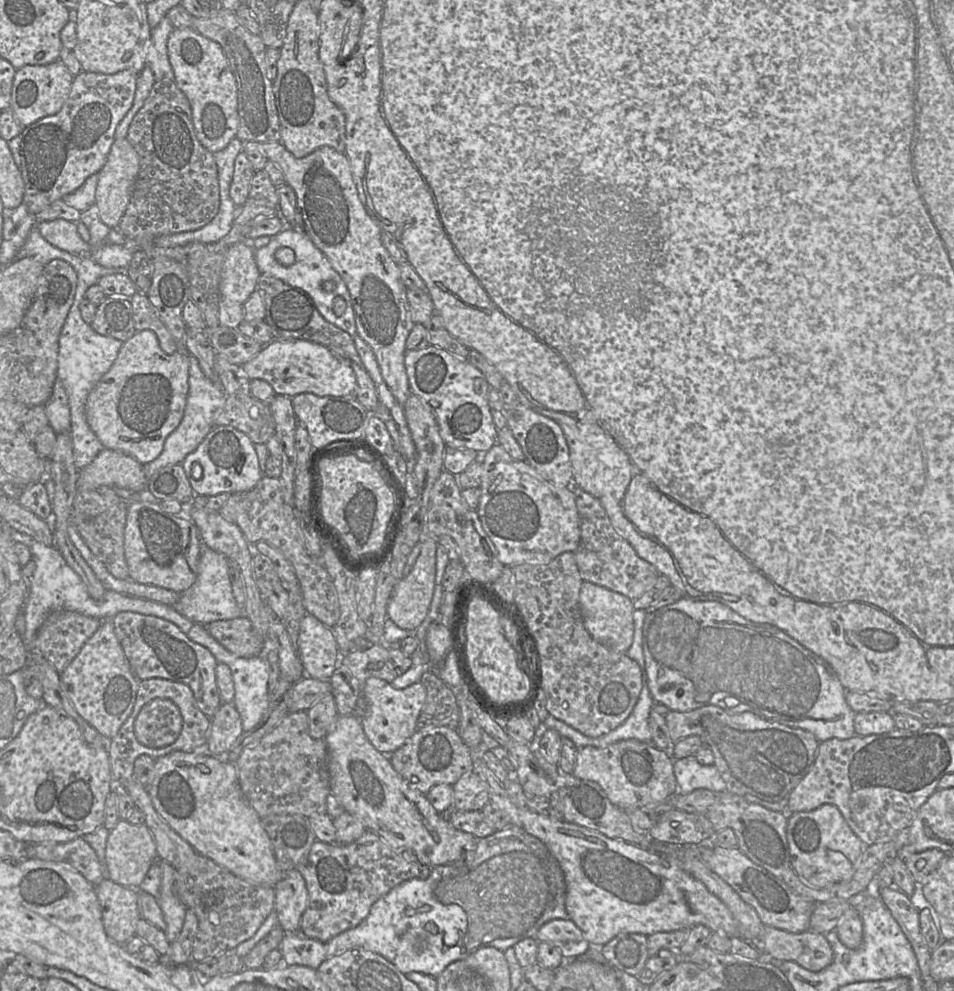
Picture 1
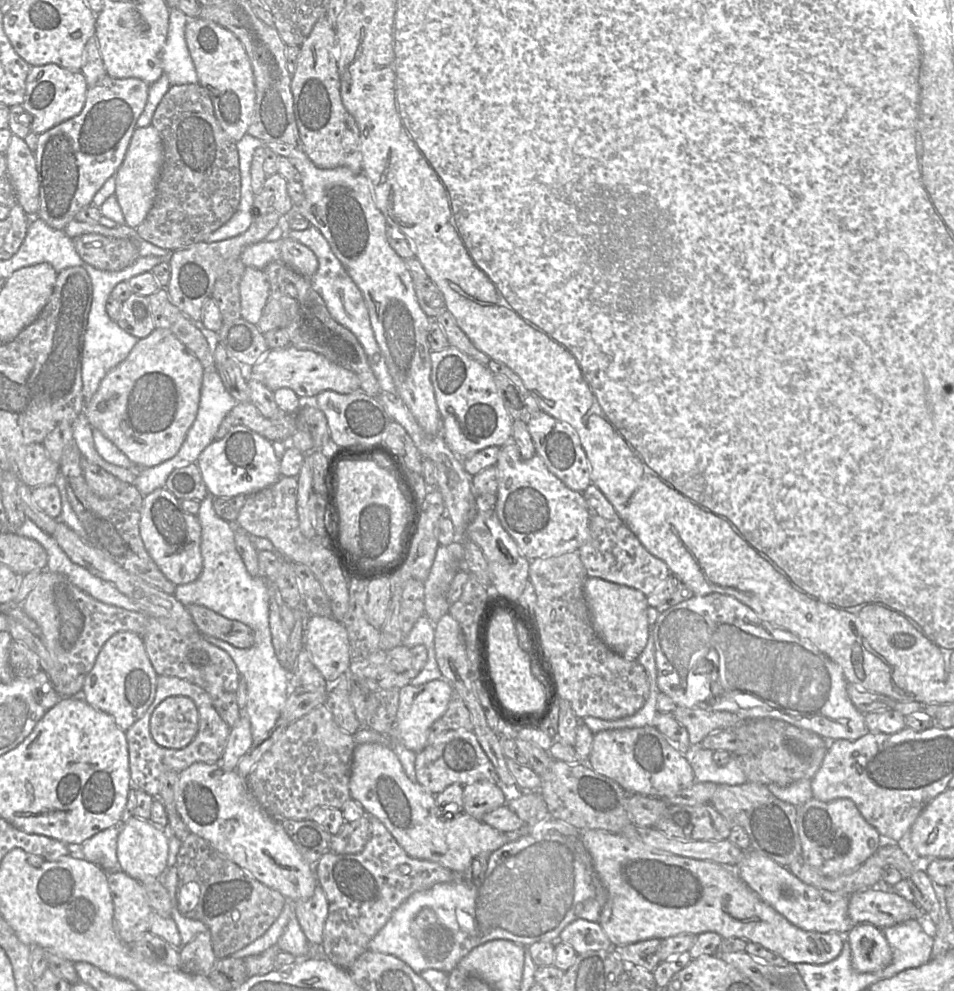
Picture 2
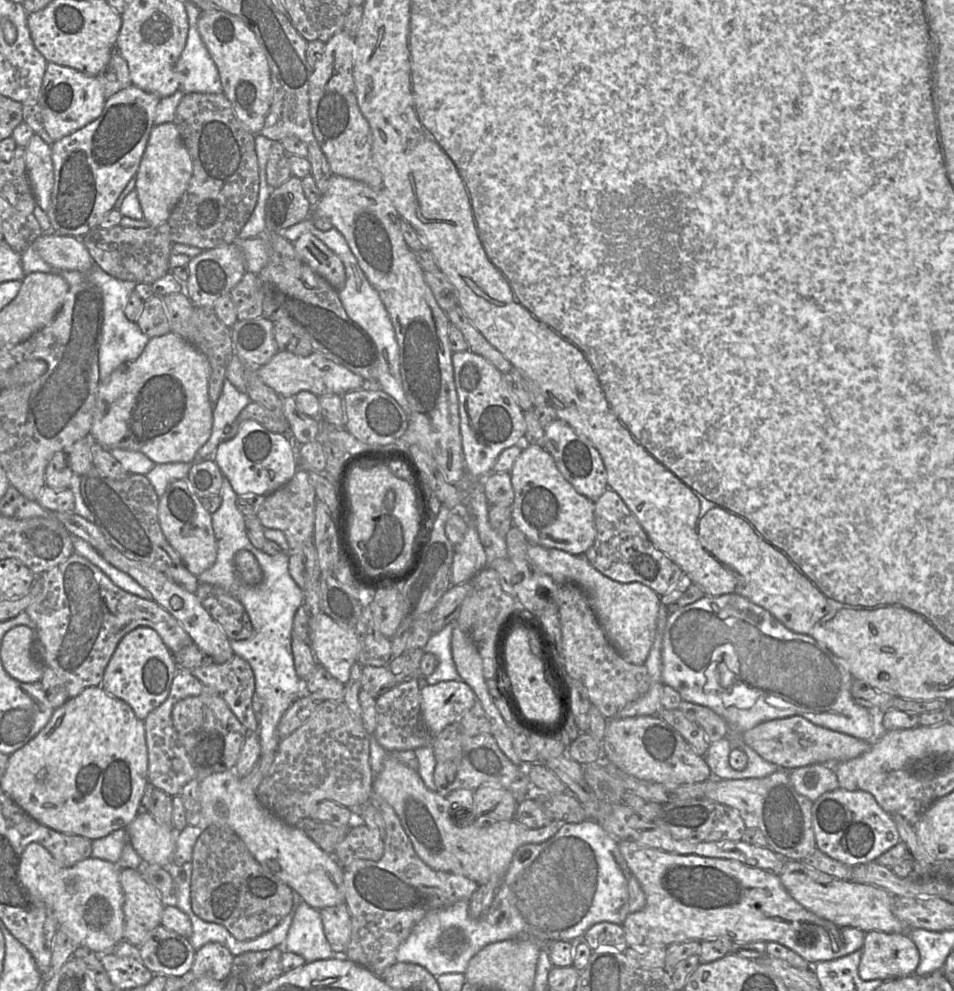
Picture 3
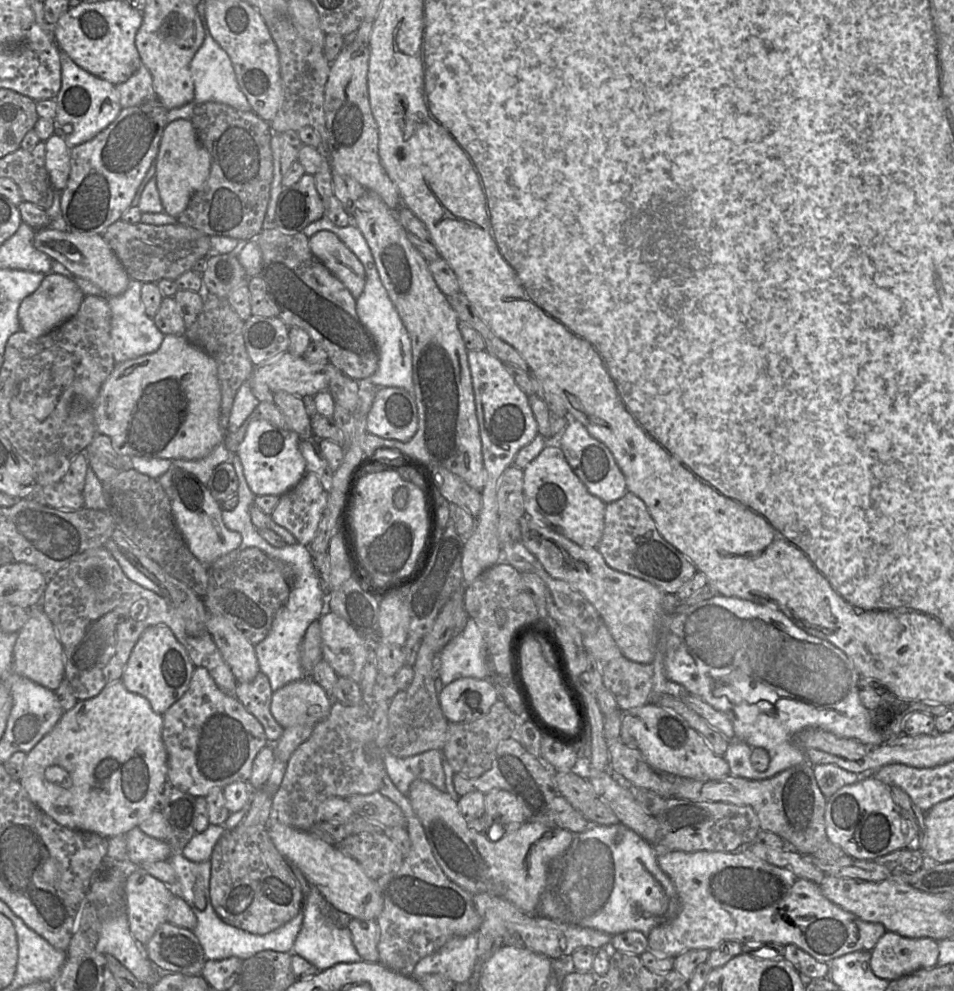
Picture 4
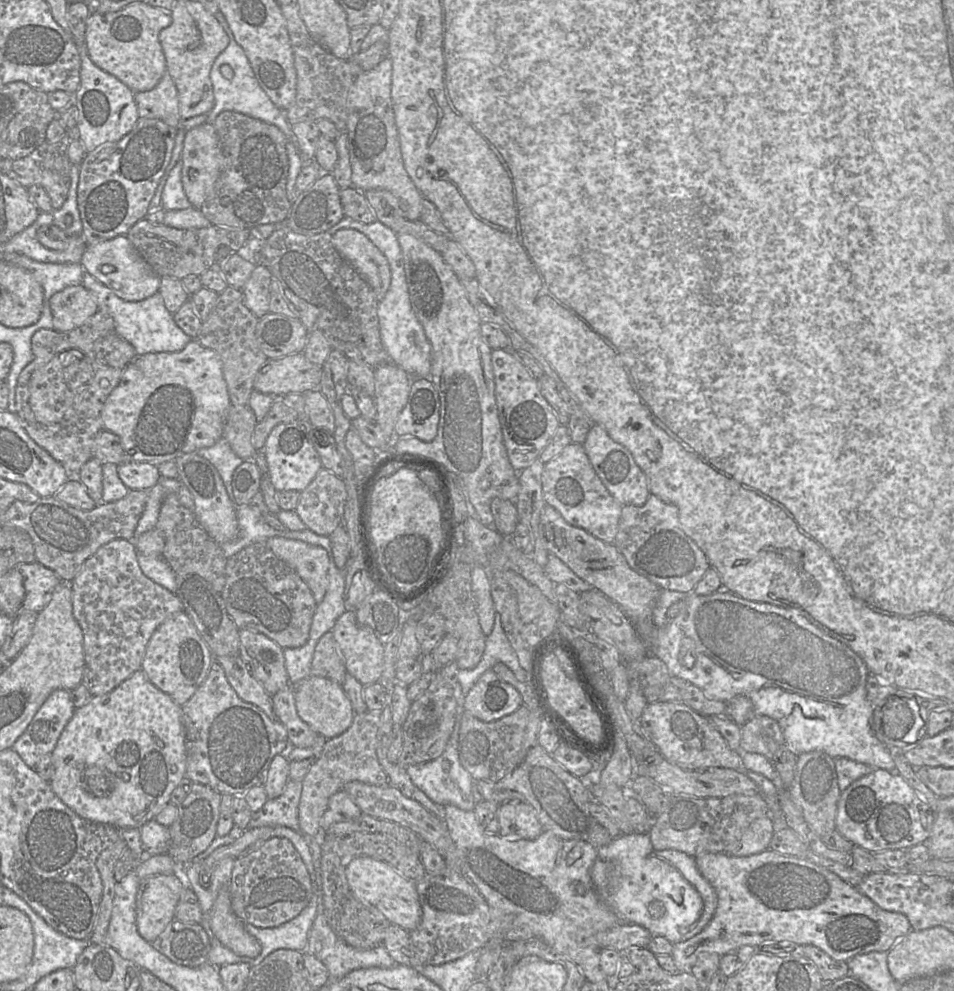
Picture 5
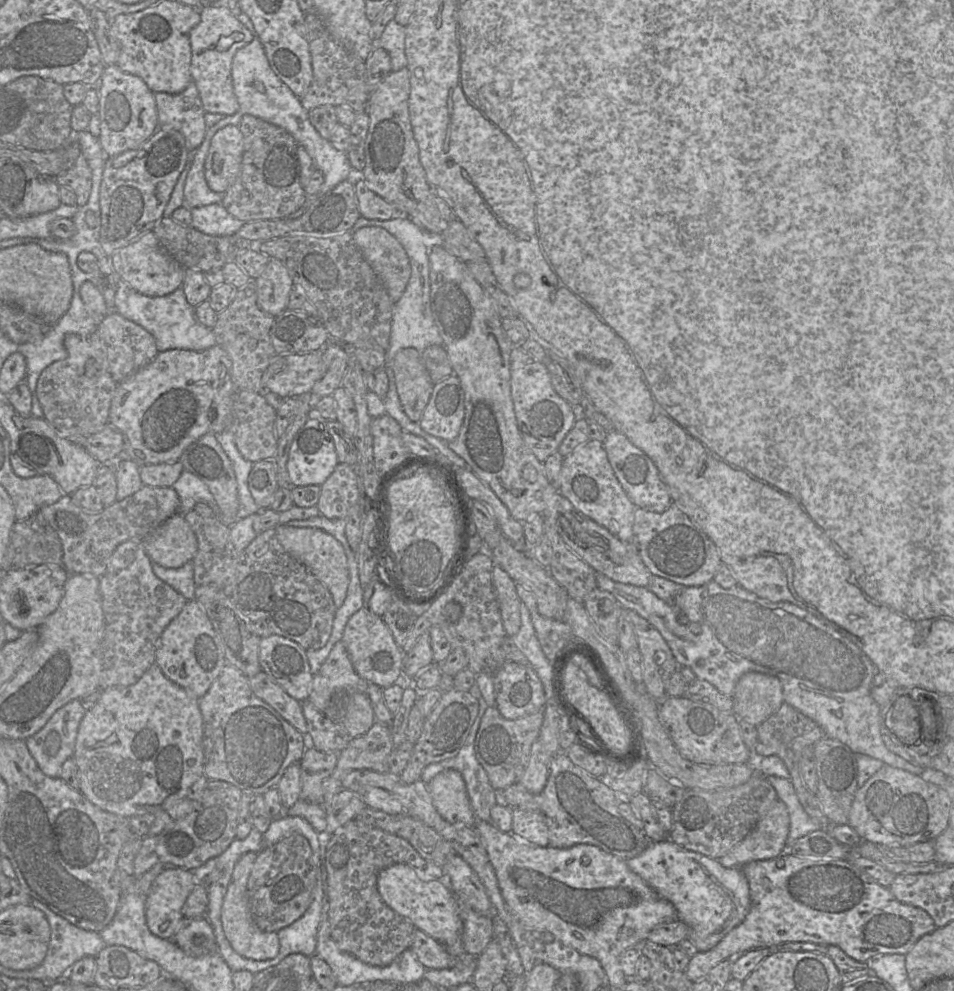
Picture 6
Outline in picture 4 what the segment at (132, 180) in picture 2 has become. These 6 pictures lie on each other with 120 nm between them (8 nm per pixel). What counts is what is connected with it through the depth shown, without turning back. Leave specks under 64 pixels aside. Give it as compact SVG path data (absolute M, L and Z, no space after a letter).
M179 119L167 124L155 159L155 179L163 212L178 217L191 197L202 187L210 172L210 155L200 143L190 120Z

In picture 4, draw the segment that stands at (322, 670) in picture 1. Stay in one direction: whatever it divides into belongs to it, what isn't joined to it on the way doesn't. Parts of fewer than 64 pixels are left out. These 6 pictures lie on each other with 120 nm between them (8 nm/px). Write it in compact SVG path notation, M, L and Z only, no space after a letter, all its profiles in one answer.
M332 612L322 615L318 621L323 660L339 677L359 682L367 662L369 642Z

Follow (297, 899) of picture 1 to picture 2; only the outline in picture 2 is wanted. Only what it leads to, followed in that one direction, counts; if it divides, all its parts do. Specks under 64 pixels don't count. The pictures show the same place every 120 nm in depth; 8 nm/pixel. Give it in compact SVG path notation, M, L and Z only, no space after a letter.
M317 887L311 898L294 902L293 914L312 946L320 946L328 915L328 902L321 887Z

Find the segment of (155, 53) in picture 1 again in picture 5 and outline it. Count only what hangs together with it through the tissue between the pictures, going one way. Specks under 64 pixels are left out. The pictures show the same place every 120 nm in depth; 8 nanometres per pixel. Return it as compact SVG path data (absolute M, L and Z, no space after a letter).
M231 40L227 48L214 61L210 79L215 103L213 109L206 113L207 123L212 124L222 111L235 111L277 126L288 139L295 138L287 110L278 108L260 87L244 50L235 41Z

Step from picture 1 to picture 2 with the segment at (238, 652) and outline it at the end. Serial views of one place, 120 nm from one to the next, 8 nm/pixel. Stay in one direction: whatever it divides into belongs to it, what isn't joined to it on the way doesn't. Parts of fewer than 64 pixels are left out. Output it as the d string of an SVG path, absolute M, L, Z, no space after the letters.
M201 605L187 608L201 635L219 639L236 648L250 648L254 644L254 632L246 624L230 620Z

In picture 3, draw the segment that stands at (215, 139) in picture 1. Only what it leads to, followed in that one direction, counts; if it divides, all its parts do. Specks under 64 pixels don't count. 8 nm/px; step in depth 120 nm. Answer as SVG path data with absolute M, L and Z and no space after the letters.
M205 11L197 21L197 30L217 66L222 94L231 102L239 121L259 134L270 109L273 89L266 55L254 33L237 16L222 11Z

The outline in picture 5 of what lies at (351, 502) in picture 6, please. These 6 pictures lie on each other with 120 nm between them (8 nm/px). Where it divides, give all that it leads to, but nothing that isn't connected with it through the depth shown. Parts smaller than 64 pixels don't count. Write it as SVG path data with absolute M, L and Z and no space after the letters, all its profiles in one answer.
M322 468L300 492L295 512L307 529L318 535L329 536L342 525L346 500L345 480Z

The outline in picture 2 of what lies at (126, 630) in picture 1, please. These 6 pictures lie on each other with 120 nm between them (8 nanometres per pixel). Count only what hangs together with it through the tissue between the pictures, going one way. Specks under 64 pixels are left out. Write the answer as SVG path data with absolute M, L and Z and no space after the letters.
M150 617L148 629L142 635L145 650L158 676L174 676L204 689L211 697L220 717L231 727L242 718L237 702L237 688L241 676L232 658L222 649L208 643L200 633L182 635Z

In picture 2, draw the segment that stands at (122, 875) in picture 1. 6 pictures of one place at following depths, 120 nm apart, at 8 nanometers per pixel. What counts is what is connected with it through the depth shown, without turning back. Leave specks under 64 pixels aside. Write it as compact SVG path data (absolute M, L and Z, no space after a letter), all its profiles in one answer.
M129 817L117 838L118 869L146 884L153 882L168 868L170 835L148 820Z

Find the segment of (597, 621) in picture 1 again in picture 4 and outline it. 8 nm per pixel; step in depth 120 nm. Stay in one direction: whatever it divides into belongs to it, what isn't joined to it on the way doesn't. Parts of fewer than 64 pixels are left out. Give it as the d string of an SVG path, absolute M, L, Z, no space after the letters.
M525 514L518 520L521 527L521 543L541 563L549 576L568 582L579 591L598 611L605 626L615 640L621 653L630 661L648 664L653 659L653 633L656 620L661 612L664 594L651 583L611 568L604 560L597 547L587 548L567 539L544 525L539 525Z

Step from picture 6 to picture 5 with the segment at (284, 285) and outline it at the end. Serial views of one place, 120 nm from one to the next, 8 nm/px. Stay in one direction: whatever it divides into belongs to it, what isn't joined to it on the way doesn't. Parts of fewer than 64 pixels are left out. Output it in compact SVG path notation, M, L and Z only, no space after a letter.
M258 264L241 288L244 305L258 318L269 313L272 274L263 264Z

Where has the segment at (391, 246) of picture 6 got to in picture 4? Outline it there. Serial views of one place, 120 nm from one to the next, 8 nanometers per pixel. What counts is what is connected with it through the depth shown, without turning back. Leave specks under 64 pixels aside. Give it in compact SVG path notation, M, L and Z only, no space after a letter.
M320 231L309 238L309 247L314 256L336 276L357 298L362 293L366 273L356 255L334 233Z

